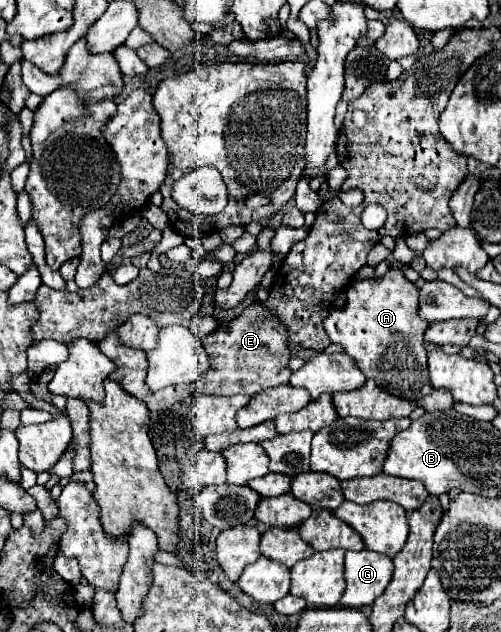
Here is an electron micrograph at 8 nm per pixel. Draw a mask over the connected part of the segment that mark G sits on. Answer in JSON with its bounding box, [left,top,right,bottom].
[340,548,392,608]

